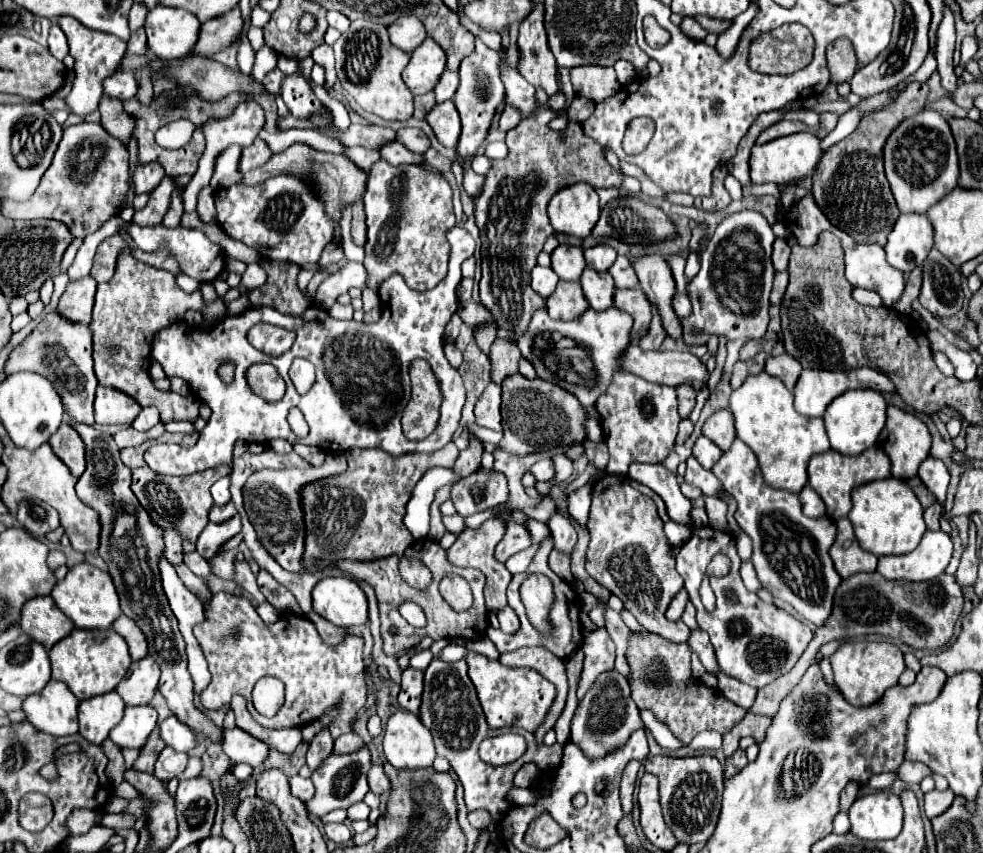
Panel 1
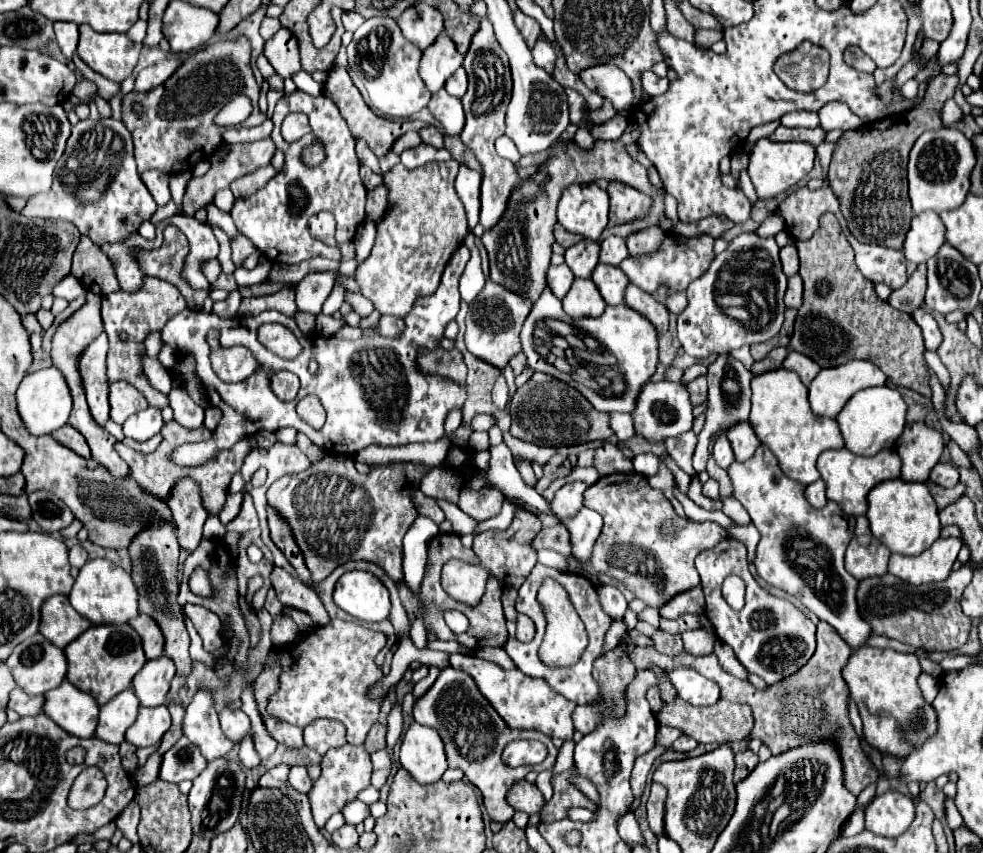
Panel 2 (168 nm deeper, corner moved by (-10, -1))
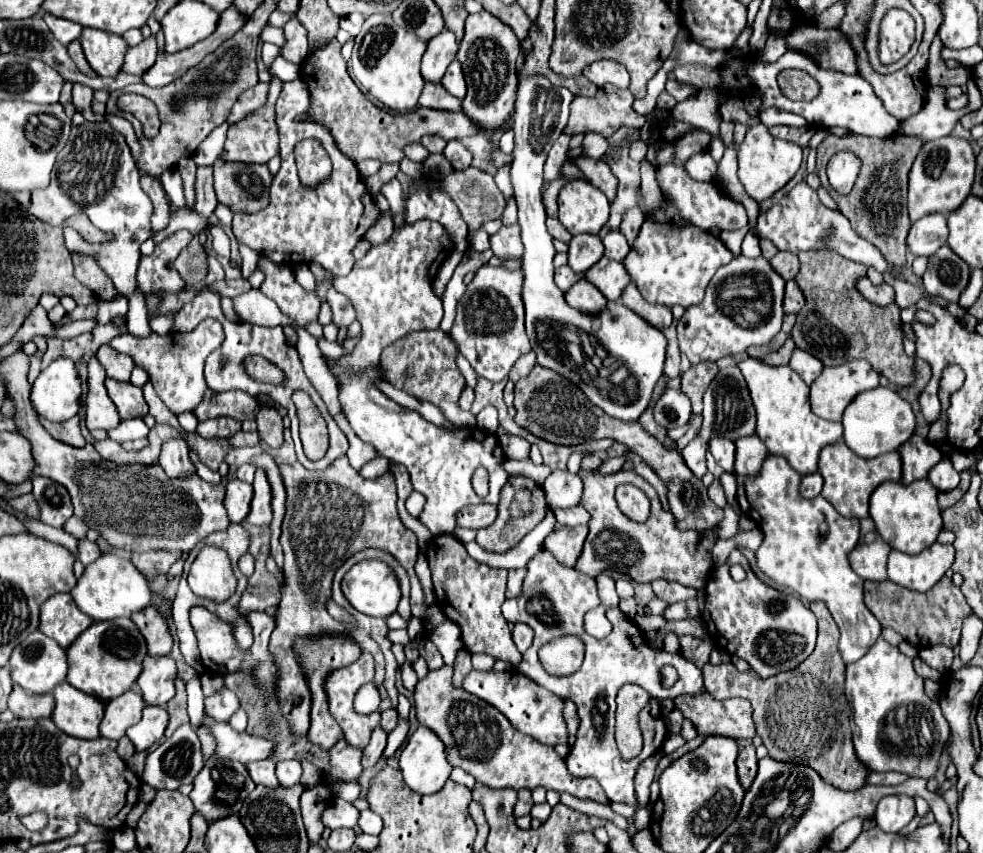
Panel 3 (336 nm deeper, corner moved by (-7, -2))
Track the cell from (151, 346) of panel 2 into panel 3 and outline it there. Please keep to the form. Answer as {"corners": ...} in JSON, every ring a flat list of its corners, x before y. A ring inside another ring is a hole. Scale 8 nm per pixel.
{"corners":[[85,121,83,125,71,127,67,145,59,151,57,163,51,171,51,183,43,191,31,193,29,213,49,225,61,225,65,219,77,213,85,213,91,223,103,233,113,235,105,243,87,243,87,249,71,249,77,253,97,257,101,269,111,277,117,291,127,295,127,331,135,337,149,337,149,317,145,309,143,293,137,289,135,271,141,259,141,243,151,237,151,199,139,187,139,171,131,157,125,137,105,123]]}

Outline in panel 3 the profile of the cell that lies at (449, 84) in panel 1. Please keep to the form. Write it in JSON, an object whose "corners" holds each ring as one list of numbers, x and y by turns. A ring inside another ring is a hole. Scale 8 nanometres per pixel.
{"corners":[[453,61,445,73,445,77,441,79,441,85,453,95,453,97,459,97,463,99,465,97,465,77,463,77,463,71,461,71,461,65,457,61]]}

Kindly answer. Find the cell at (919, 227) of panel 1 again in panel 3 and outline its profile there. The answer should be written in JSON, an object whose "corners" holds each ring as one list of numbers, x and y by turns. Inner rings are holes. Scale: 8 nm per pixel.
{"corners":[[940,213,925,215,923,219,915,221,911,225,911,231,907,235,909,251,919,257,929,257,939,247,943,247,947,241,947,221]]}

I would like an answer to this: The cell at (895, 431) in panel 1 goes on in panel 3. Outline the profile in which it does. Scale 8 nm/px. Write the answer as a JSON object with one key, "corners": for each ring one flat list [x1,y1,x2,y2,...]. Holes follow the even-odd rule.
{"corners":[[911,435,911,439,907,439,907,443,897,449,897,453,903,461,903,485,925,479,929,469,941,461,941,451,937,449,937,445,921,435]]}

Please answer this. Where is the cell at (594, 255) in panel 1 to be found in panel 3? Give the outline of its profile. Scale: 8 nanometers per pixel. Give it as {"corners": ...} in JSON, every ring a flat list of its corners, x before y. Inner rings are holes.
{"corners":[[609,231,603,237,603,245,605,245,605,257,613,261,623,261,631,249,619,231]]}

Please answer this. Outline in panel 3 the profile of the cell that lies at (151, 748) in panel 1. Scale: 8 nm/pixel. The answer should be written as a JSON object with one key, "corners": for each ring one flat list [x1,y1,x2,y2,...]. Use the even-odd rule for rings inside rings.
{"corners":[[181,679,175,681,175,697,167,703,167,713,169,713,169,725,165,729,165,737,171,737,171,733,181,727,183,723,189,723,187,715,187,693,185,693,185,683]]}

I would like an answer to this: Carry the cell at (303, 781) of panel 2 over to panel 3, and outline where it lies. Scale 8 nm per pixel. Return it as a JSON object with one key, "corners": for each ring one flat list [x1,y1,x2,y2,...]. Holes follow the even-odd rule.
{"corners":[[279,761,277,763,277,779,283,787,293,787,299,783,301,763,299,761]]}

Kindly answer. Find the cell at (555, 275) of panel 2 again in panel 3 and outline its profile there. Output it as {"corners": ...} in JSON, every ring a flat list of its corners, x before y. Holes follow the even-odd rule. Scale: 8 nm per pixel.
{"corners":[[569,265,555,269,555,285,557,285,563,293,565,293,577,279,581,279,581,275,575,275]]}

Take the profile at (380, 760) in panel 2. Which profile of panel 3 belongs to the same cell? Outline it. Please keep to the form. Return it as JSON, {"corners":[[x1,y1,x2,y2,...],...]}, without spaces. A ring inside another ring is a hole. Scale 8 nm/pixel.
{"corners":[[377,727,371,735,371,743,363,749,363,767,365,769,373,769,375,763,381,759,383,749,385,749,385,741,387,741,387,733,381,727]]}

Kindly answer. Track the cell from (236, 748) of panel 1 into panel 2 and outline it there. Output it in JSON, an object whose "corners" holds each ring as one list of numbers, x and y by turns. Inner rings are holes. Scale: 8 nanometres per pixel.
{"corners":[[224,708,218,716,220,716,222,732,224,732,228,738,234,738,236,742,240,742,240,740,244,738,244,734,250,732,250,718,248,718,242,710]]}

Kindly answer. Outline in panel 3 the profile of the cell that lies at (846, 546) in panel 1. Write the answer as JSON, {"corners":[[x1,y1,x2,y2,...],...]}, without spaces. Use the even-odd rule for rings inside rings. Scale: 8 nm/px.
{"corners":[[869,517,861,519,861,537,855,549,849,555,851,569,869,581,885,581,887,579,887,555,891,547,879,537,875,525]]}

